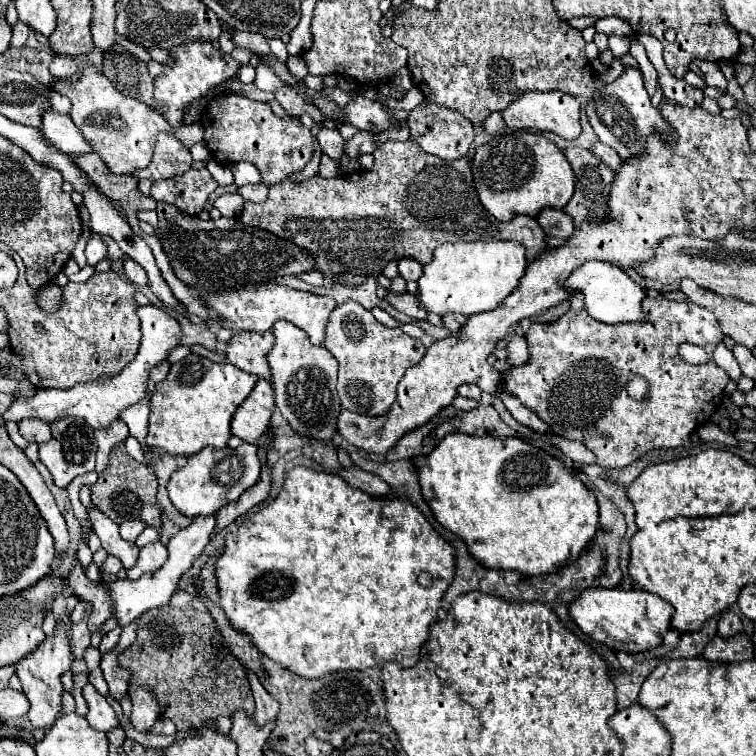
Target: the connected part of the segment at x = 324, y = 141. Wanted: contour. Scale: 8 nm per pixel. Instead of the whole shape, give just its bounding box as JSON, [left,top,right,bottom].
[317,129,345,161]

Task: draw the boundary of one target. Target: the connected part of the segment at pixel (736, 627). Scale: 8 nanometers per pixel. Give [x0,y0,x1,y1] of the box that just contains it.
[717,609,743,637]

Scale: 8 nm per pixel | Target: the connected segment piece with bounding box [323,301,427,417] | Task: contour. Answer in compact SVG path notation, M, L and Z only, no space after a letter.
M345 301L331 313L323 345L339 363L337 393L341 399L341 407L371 417L387 415L385 411L397 397L395 391L403 373L419 363L427 351L419 339L411 339L399 327L389 329L381 325L371 315L371 311L367 311L357 301Z

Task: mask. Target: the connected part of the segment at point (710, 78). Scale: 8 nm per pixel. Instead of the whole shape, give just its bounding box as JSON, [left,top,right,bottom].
[691,59,727,89]

